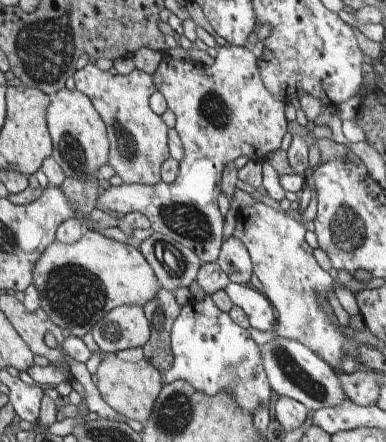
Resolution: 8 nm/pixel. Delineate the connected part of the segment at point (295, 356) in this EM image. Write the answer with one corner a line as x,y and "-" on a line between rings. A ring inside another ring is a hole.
280,336
259,346
263,371
267,375
269,385
275,395
291,397
314,411
321,407
333,407
343,403
347,395
341,389
339,377
323,359
320,359
307,345
297,339
286,339

